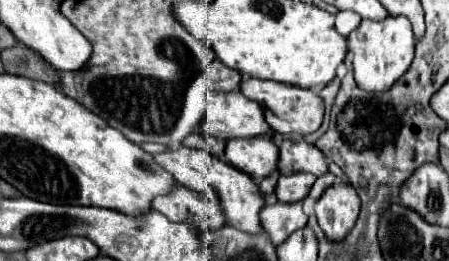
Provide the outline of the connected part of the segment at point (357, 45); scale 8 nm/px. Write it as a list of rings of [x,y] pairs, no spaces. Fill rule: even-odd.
[[[387,17],[383,21],[361,21],[361,25],[347,37],[349,59],[353,63],[355,81],[363,91],[387,91],[409,69],[415,53],[415,37],[411,23],[405,17]]]

